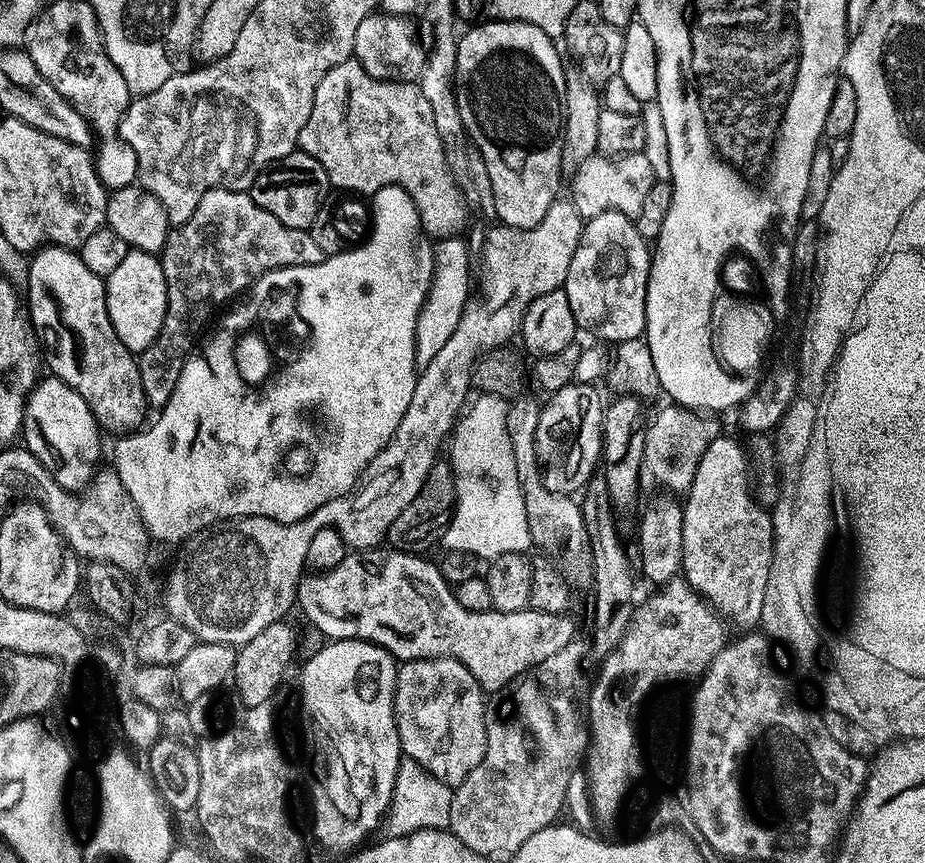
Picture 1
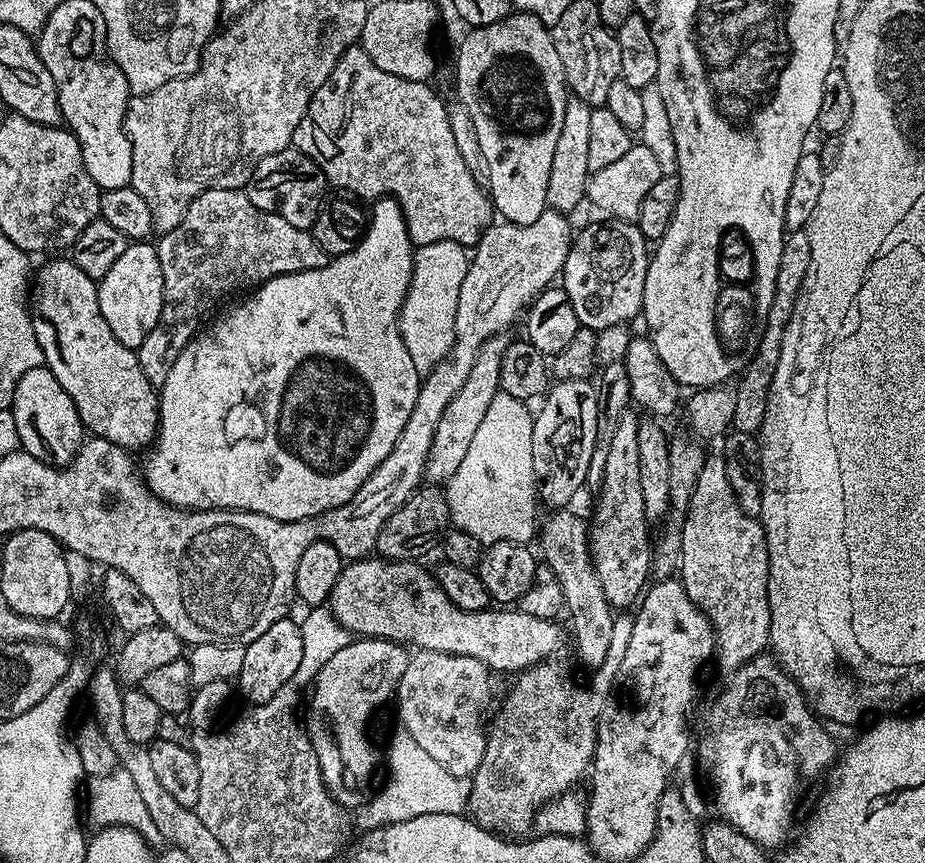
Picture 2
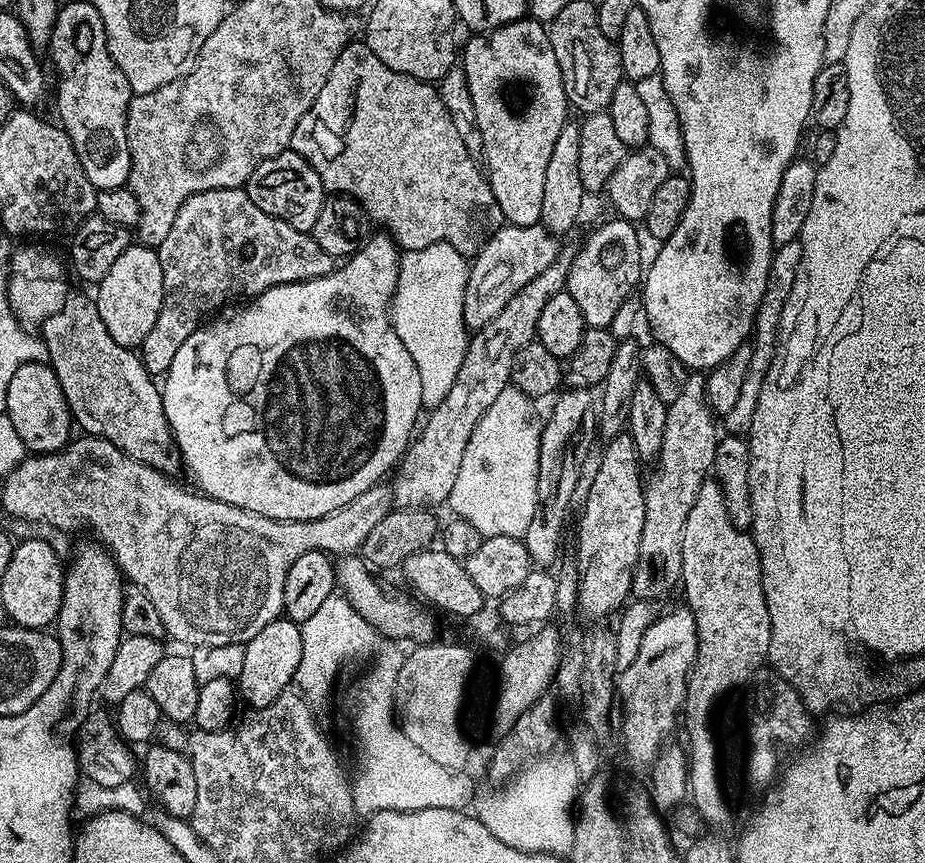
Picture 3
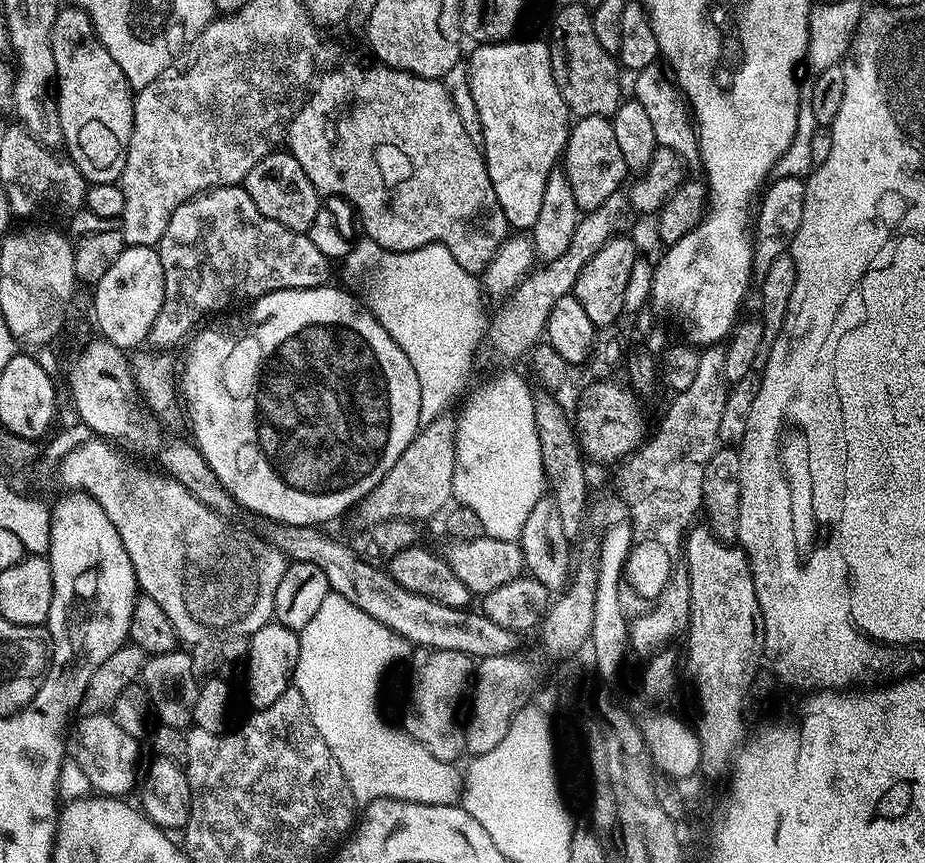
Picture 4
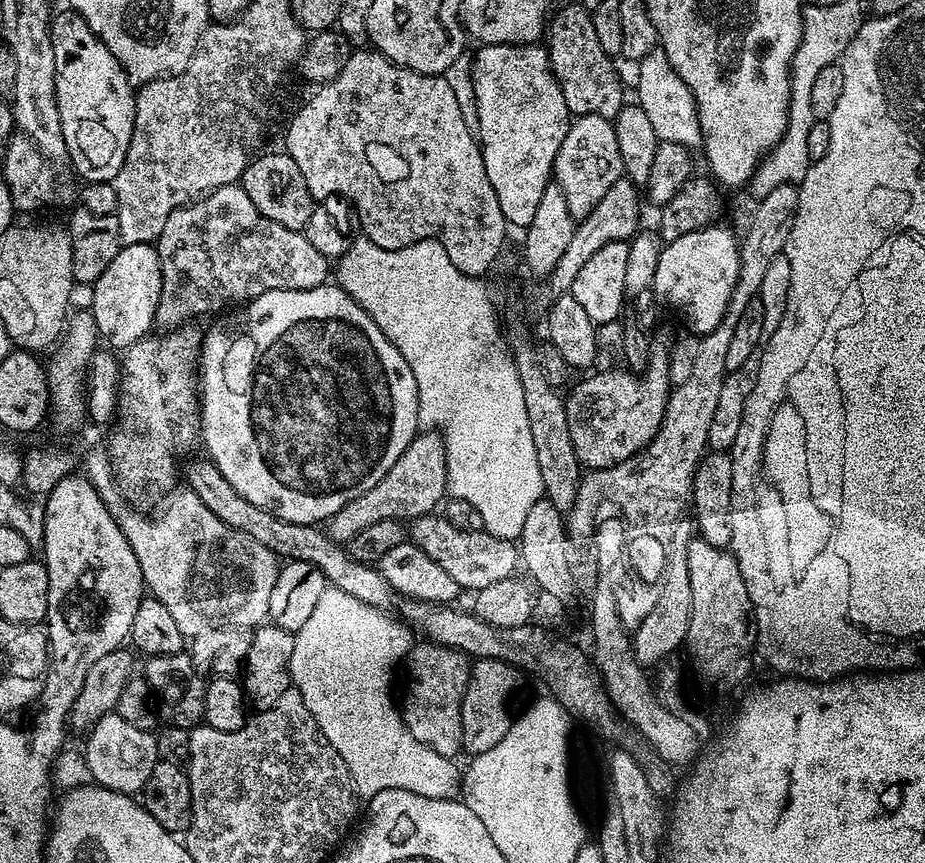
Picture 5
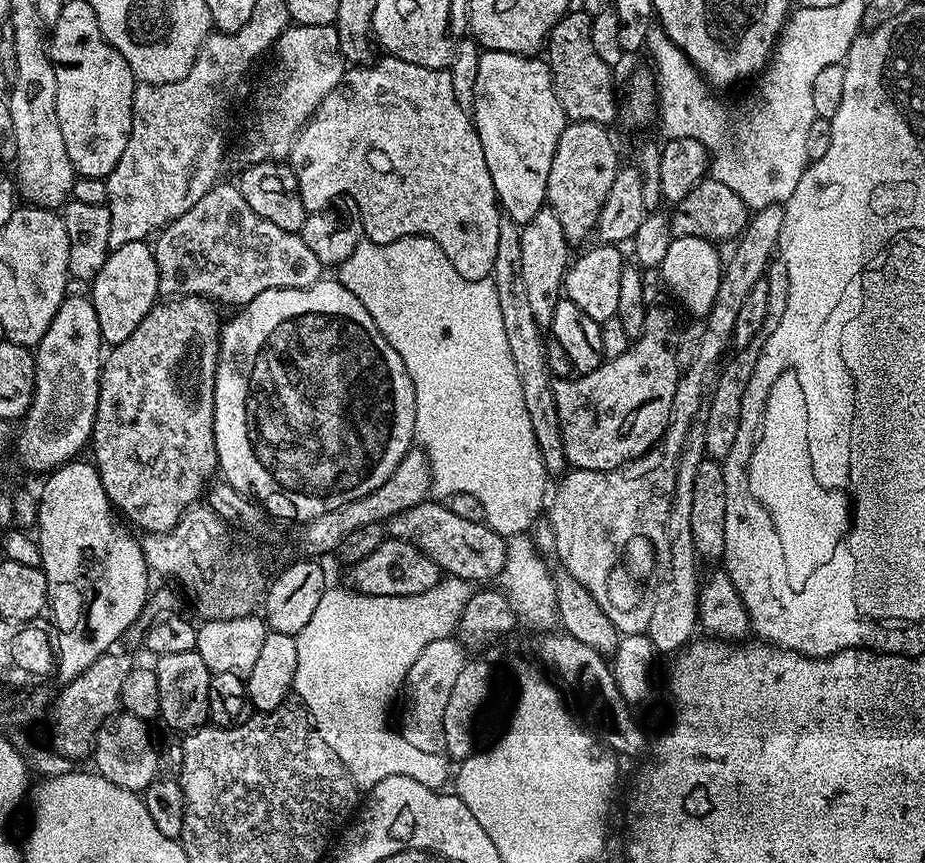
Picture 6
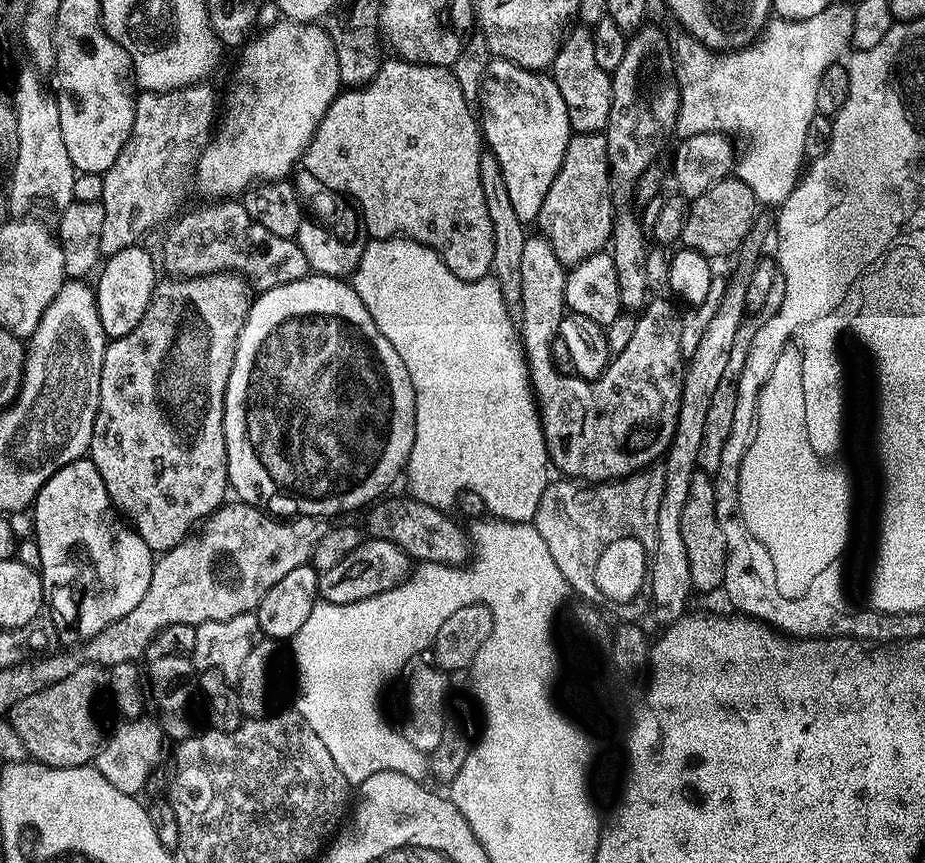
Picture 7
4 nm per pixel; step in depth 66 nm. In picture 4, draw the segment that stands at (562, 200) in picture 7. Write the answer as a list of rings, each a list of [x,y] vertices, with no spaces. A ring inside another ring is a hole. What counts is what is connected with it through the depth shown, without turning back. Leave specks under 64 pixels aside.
[[[582,116],[571,125],[562,166],[570,178],[574,200],[584,214],[602,206],[606,198],[617,195],[625,183],[624,175],[629,175],[630,172],[622,149],[618,147],[618,138],[614,138],[614,126],[606,116]]]

